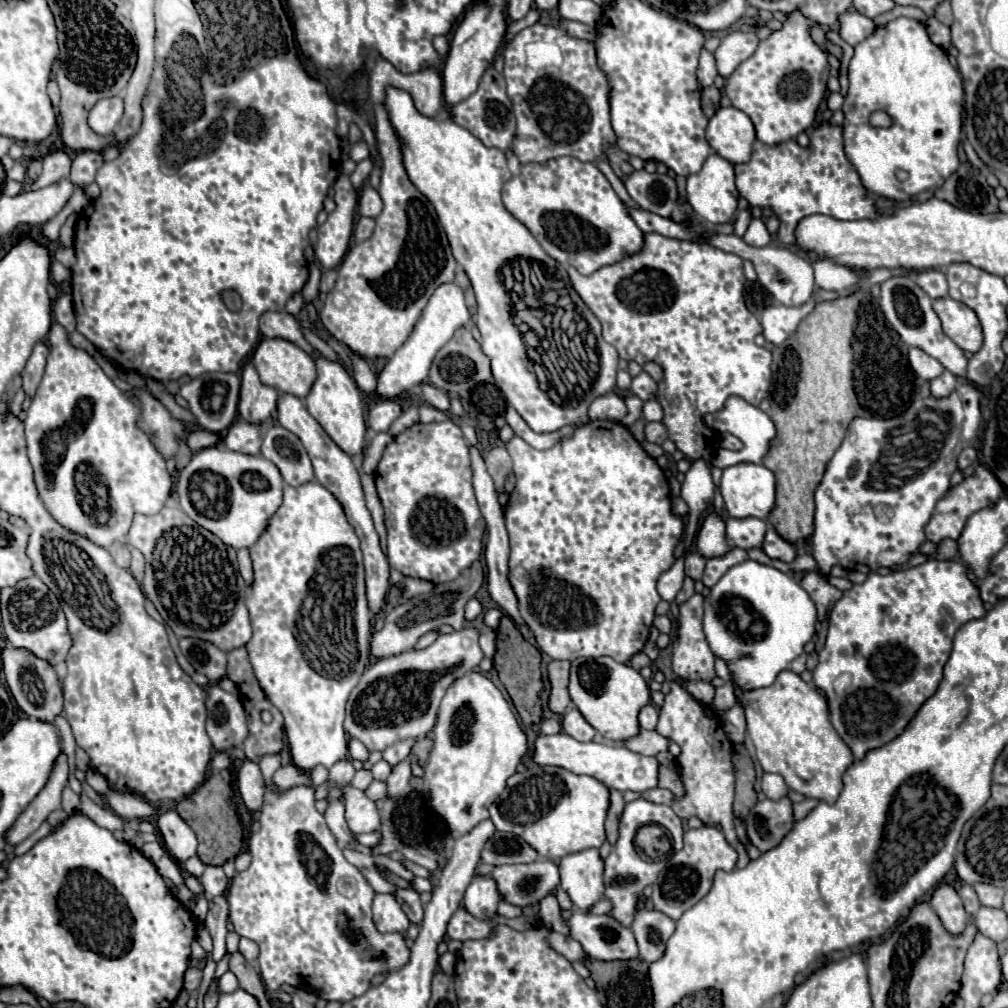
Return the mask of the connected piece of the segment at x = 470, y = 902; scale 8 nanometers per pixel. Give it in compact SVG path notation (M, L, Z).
M476 875L464 895L464 905L468 913L478 919L492 919L496 915L498 901L500 893L496 889L496 881L490 875Z

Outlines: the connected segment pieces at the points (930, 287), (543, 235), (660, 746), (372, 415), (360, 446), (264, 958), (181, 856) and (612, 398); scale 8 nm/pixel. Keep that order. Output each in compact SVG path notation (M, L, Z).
M920 271L916 277L916 283L932 297L940 299L948 295L948 283L942 271Z
M558 157L558 159L546 161L544 165L540 165L540 163L528 163L528 165L524 165L524 167L520 169L518 175L514 175L514 177L502 187L502 201L504 201L504 207L506 207L522 225L526 225L526 229L534 235L534 239L542 245L542 249L544 249L552 259L556 259L560 265L576 267L578 273L582 273L582 275L592 275L594 271L598 271L598 269L602 269L602 267L608 267L608 265L614 265L614 263L618 263L618 261L622 261L622 259L626 259L626 257L630 257L630 255L636 255L636 253L640 253L640 251L644 249L644 231L636 225L636 221L632 219L628 207L620 201L620 197L616 195L616 191L614 191L612 185L608 183L608 179L602 175L602 171L600 171L594 163L582 163L582 161L574 159L574 157Z
M642 729L640 731L640 737L632 737L632 741L628 741L628 749L632 749L634 753L640 753L640 755L658 755L662 751L668 751L668 745L670 741L666 737L662 737L658 731L646 731Z
M376 399L368 411L368 427L376 433L388 431L392 421L400 415L400 403L396 399Z
M324 357L316 359L318 379L306 397L304 405L308 413L322 425L328 437L350 457L364 455L366 451L366 421L364 421L364 405L358 391L356 381L346 373L342 363L332 363Z
M274 753L274 755L262 755L258 759L258 765L262 769L262 775L264 775L264 781L266 781L266 795L264 795L264 807L262 807L262 815L260 815L260 829L256 833L252 833L250 841L248 841L248 851L252 855L252 863L246 871L242 873L236 873L234 879L230 881L230 887L228 887L228 893L226 893L226 899L228 899L228 905L230 905L230 921L234 925L234 931L240 935L240 937L248 937L252 939L258 947L260 947L260 955L258 955L258 969L260 969L260 977L262 981L266 983L268 989L280 989L280 985L288 983L292 987L306 987L306 989L312 989L312 991L318 991L318 997L320 999L326 999L326 1001L340 1001L340 1003L346 1003L350 1001L352 997L360 997L368 991L372 979L376 975L388 975L392 971L398 971L402 969L404 965L408 965L410 961L410 949L406 945L406 937L402 933L380 933L372 921L372 897L376 895L376 891L368 885L368 881L364 879L364 875L346 861L346 857L342 855L342 849L336 845L336 839L334 835L330 833L330 829L326 827L326 821L324 821L324 815L320 815L314 807L314 787L312 789L290 789L288 793L276 793L272 789L272 785L268 785L268 781L272 779L272 773L278 769L280 765L280 755Z
M168 809L158 819L158 829L164 841L164 847L170 851L170 855L184 863L186 859L196 855L196 835L194 831L184 823L184 819L178 815L176 809Z
M610 391L606 395L600 395L594 399L594 403L588 407L590 419L610 419L610 421L622 421L628 413L622 397L616 391Z

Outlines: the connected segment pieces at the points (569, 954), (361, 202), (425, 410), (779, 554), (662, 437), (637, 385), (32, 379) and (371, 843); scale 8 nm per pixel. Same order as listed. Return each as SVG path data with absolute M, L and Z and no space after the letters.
M556 931L550 933L550 945L552 945L558 953L562 953L568 961L584 963L584 961L588 959L586 951L582 949L582 945L580 945L576 939L566 937L566 935L560 935L560 933L556 933Z
M366 183L358 197L358 213L366 217L376 217L380 211L382 211L382 197L370 183Z
M430 405L420 407L420 423L434 423L434 421L446 421L448 415L440 413L438 409L432 409Z
M772 527L766 531L766 537L764 537L764 543L760 547L770 559L780 559L780 561L786 561L790 563L796 555L798 555L798 549L796 545L784 541Z
M646 423L646 439L660 445L668 439L668 429L664 427L664 423Z
M642 371L638 377L632 379L630 391L632 391L634 395L638 395L640 399L648 401L648 399L654 399L654 397L656 397L656 383L652 381L652 377L648 377L648 373Z
M36 343L32 357L28 359L28 365L24 367L24 373L22 373L22 389L24 389L26 397L30 397L30 399L34 397L34 393L42 381L46 359L48 359L48 347L44 343Z
M372 831L372 833L354 835L354 839L356 839L356 843L360 843L360 845L364 845L364 847L368 847L368 849L372 851L374 847L378 847L378 845L380 845L380 841L382 841L382 835L380 835L380 831Z

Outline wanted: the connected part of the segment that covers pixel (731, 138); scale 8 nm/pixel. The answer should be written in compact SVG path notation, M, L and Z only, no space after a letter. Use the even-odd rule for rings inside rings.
M720 107L706 127L710 147L732 163L750 161L756 131L750 117L736 107Z

